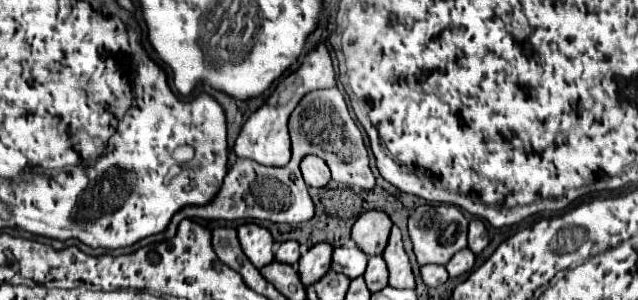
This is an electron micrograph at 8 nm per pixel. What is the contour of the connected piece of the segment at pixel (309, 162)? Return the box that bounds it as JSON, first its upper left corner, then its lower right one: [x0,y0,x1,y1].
[300,154,330,188]

